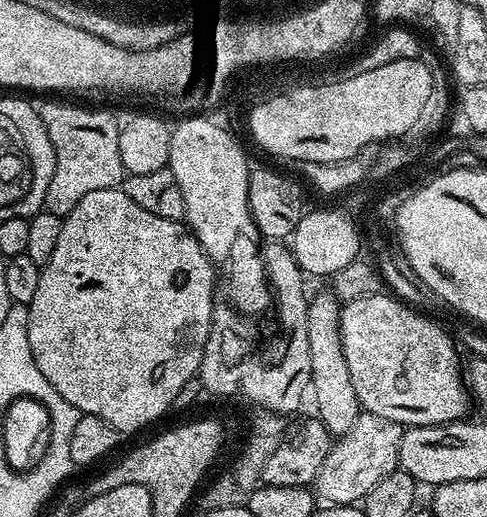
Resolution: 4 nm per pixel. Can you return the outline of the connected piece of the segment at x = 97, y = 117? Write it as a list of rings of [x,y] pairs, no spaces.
[[[48,98],[41,100],[44,101],[38,104],[38,111],[56,155],[54,174],[50,178],[50,186],[46,186],[43,211],[63,218],[93,190],[123,185],[126,173],[122,166],[122,154],[118,154],[120,124],[108,112],[67,108],[64,104],[51,104]]]

